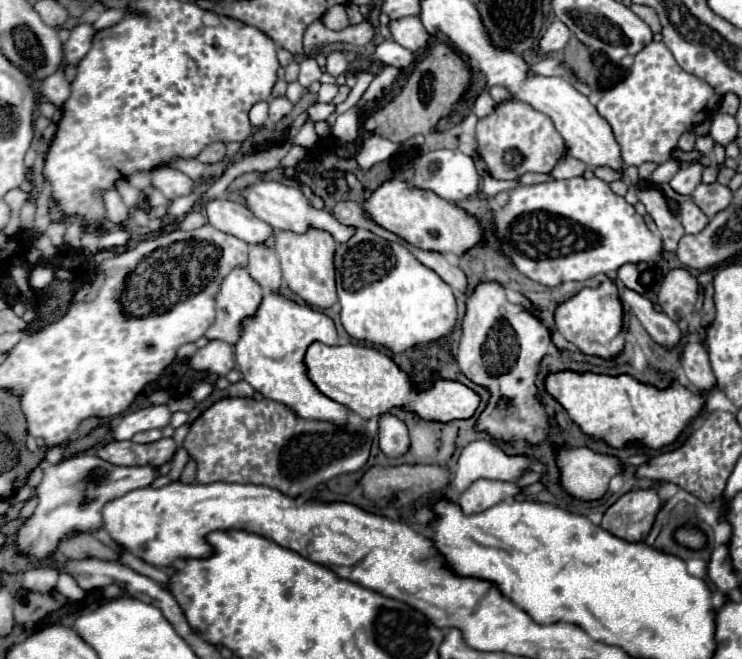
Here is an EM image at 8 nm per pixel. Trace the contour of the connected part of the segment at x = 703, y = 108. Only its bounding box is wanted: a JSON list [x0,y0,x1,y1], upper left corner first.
[596,42,720,170]

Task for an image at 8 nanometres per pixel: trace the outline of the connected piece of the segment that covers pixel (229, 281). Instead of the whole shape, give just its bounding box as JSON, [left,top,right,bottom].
[204,268,264,346]

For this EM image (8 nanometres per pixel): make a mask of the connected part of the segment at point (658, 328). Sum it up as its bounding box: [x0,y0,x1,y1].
[618,284,682,350]

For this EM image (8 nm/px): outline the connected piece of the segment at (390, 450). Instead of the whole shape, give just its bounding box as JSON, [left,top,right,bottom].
[378,412,410,458]

